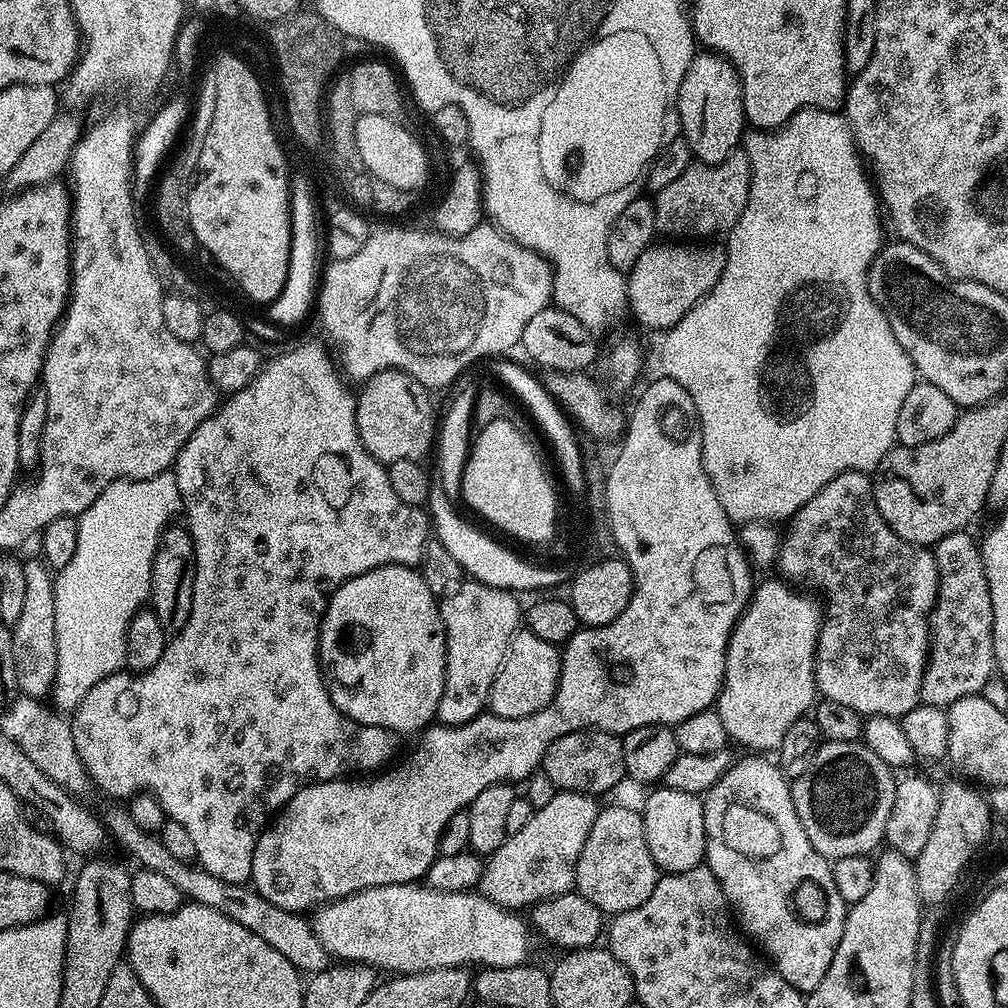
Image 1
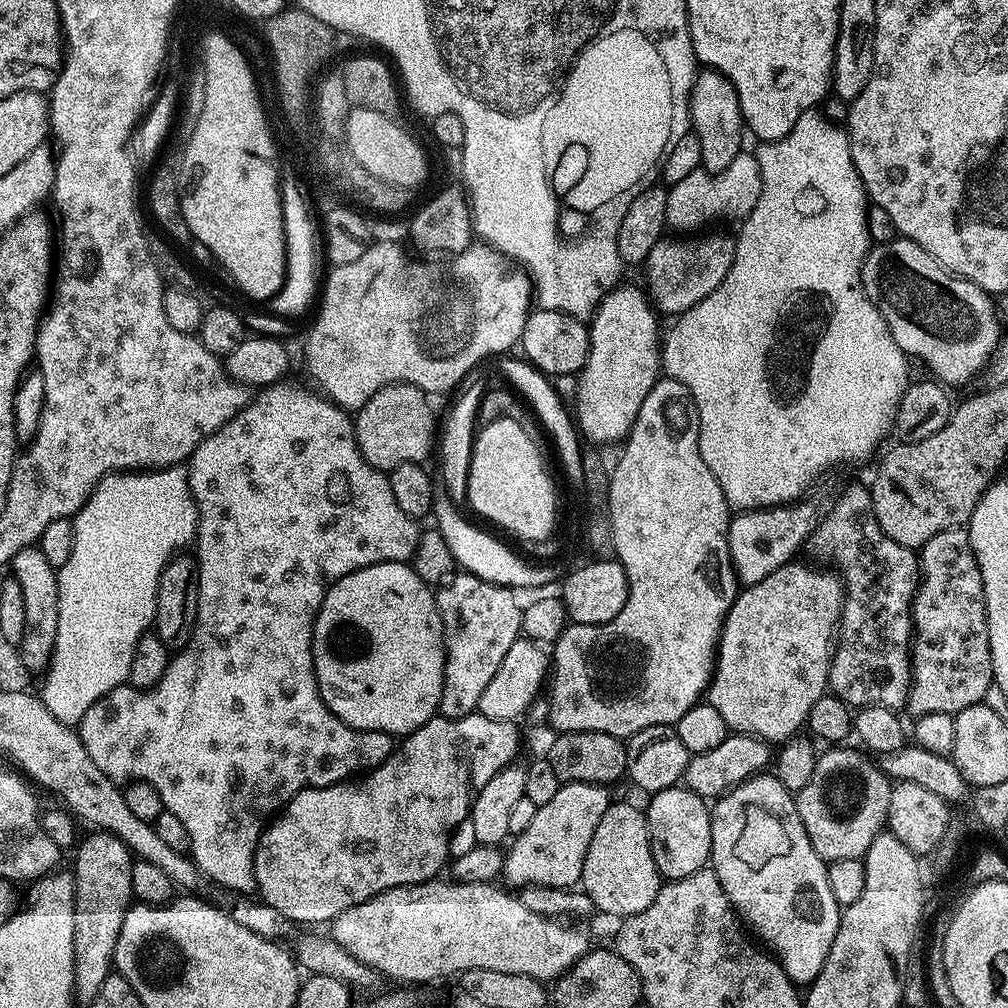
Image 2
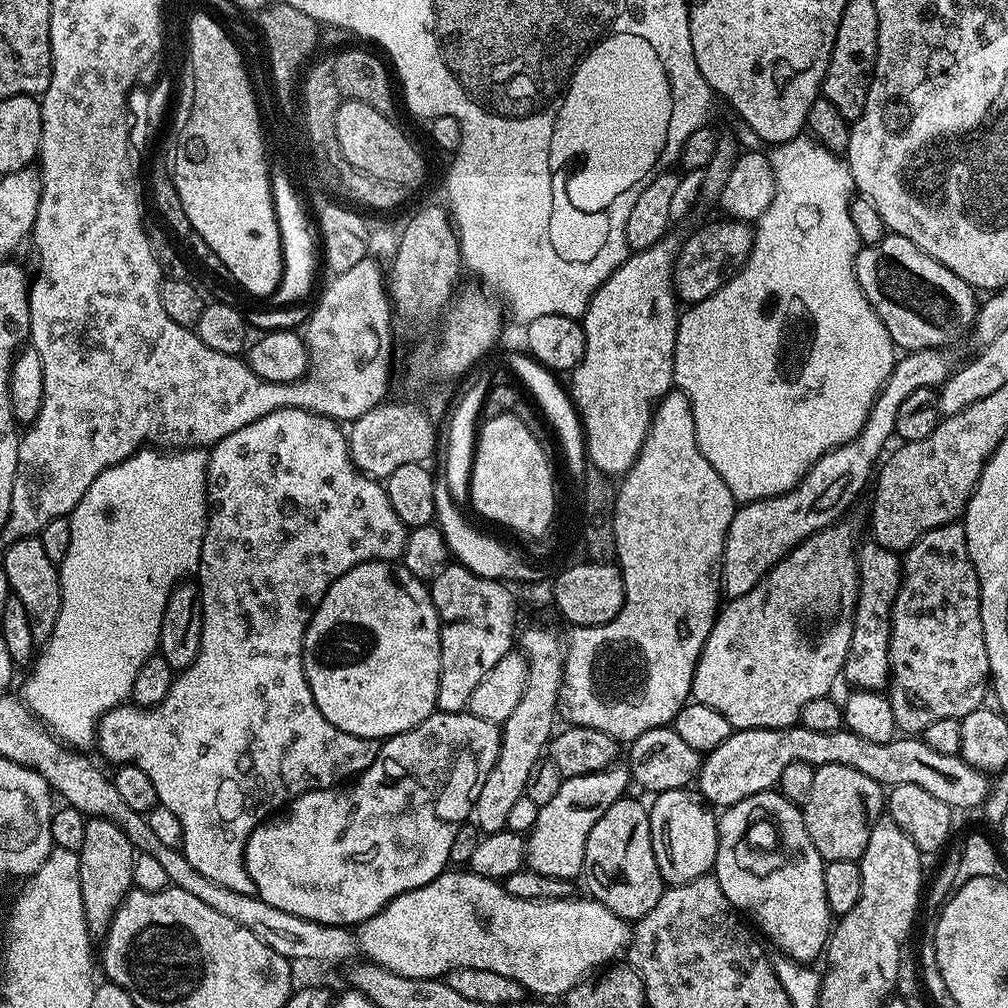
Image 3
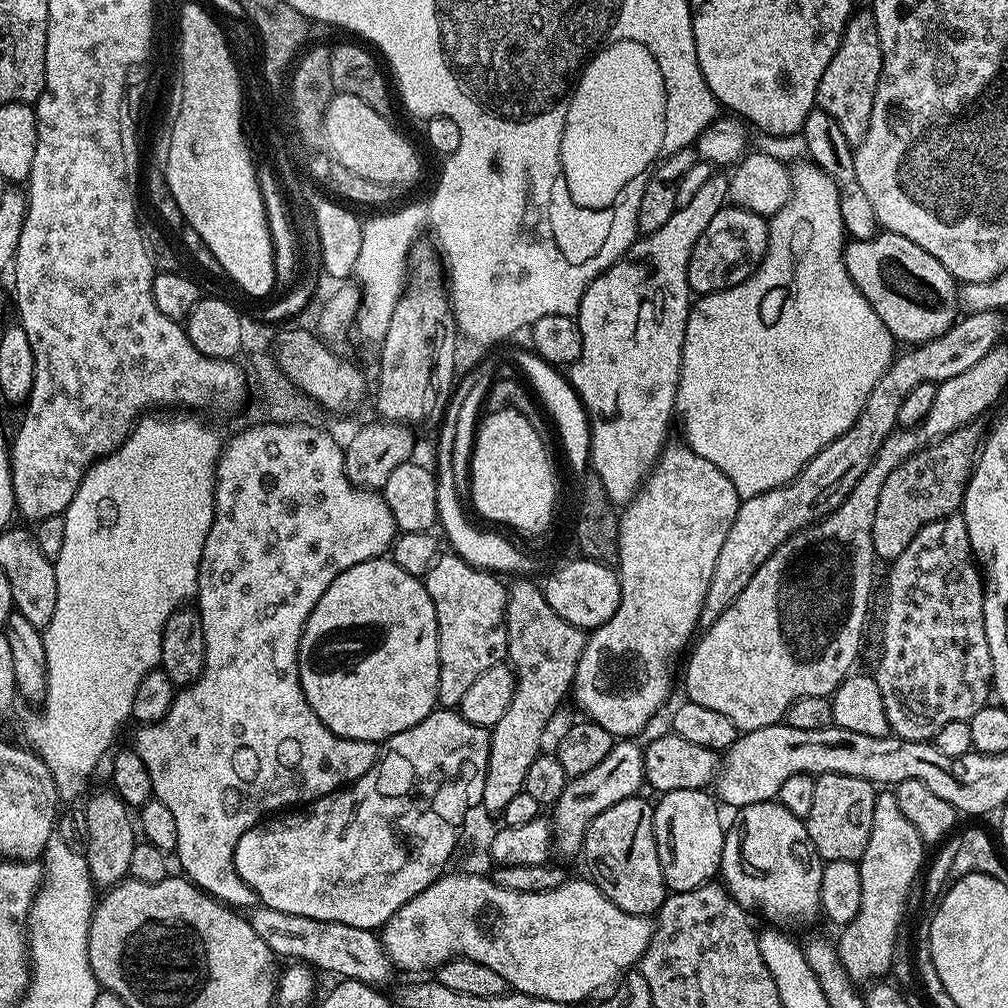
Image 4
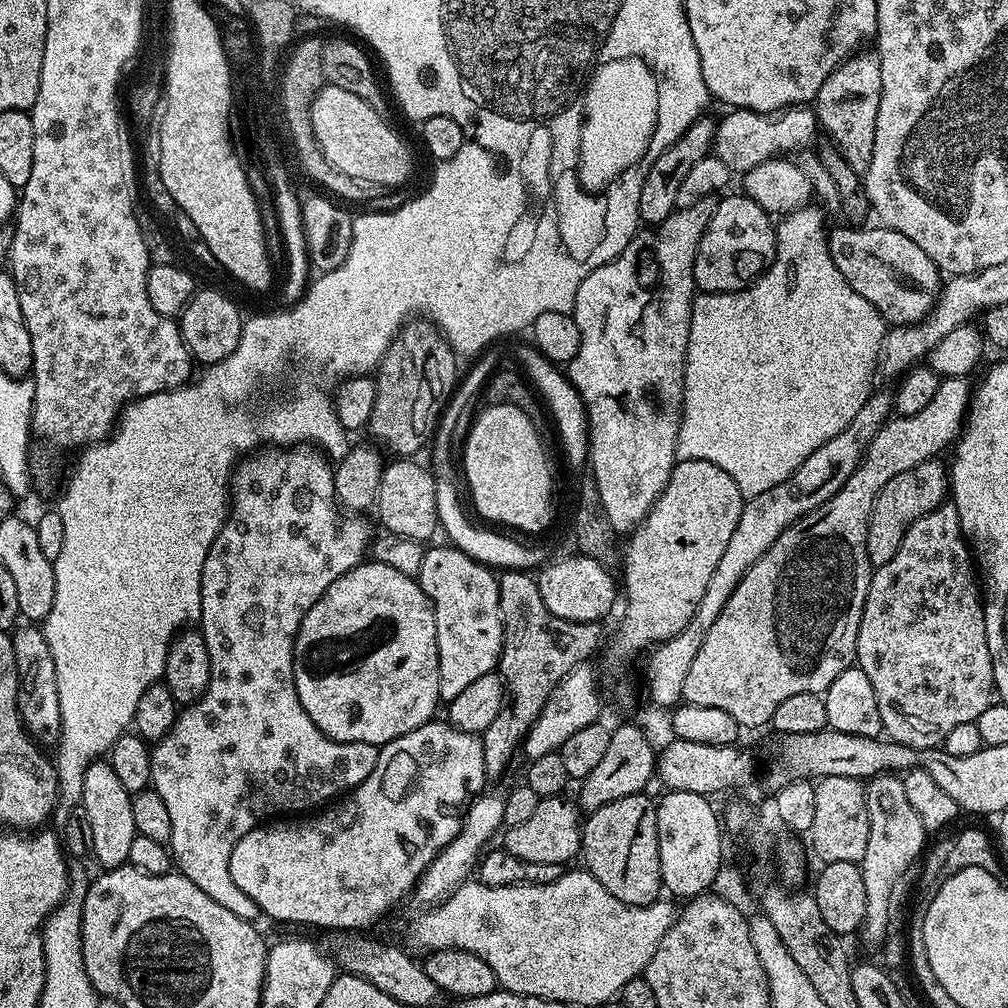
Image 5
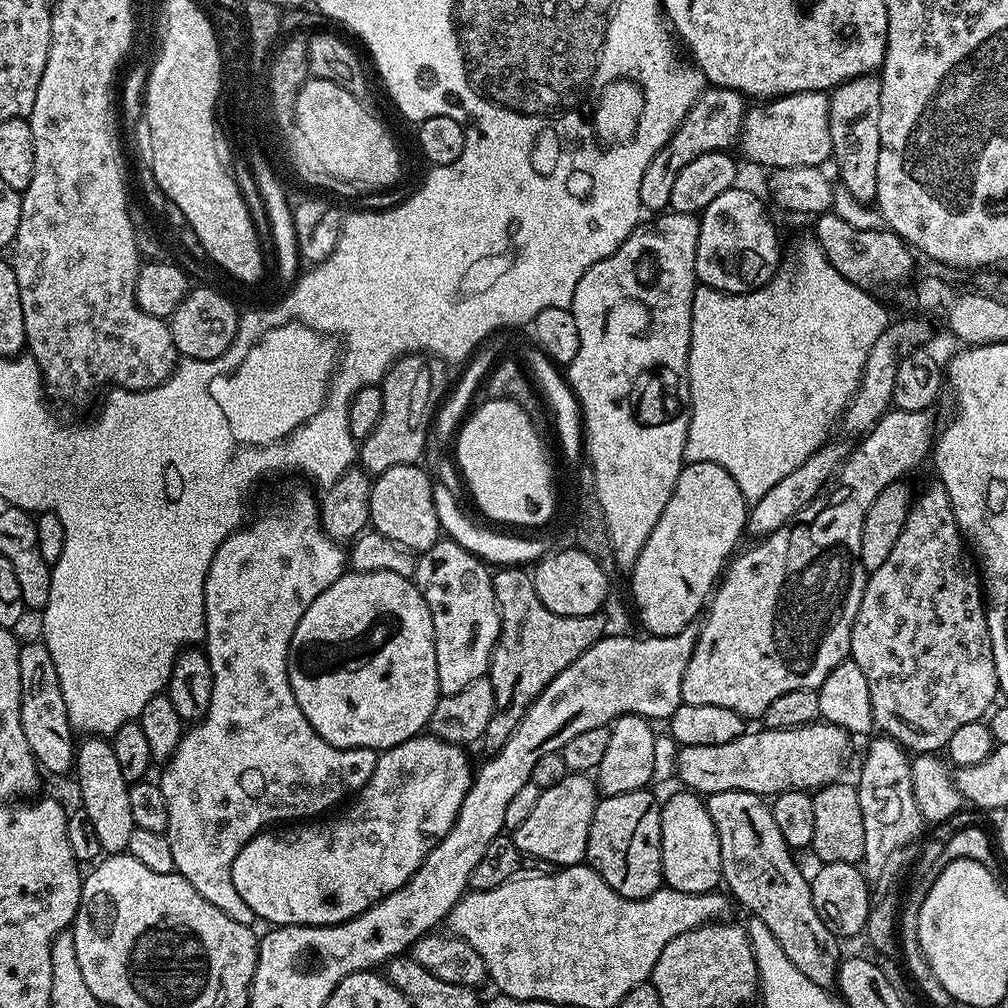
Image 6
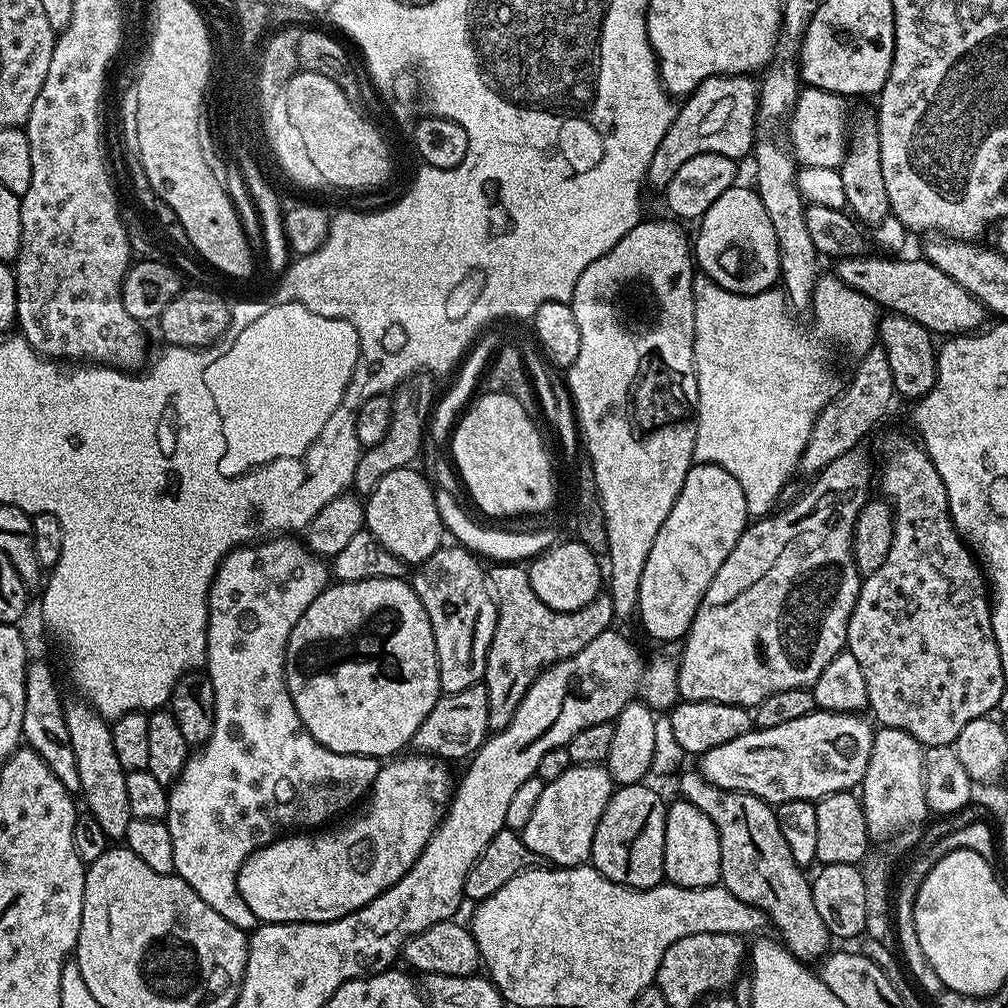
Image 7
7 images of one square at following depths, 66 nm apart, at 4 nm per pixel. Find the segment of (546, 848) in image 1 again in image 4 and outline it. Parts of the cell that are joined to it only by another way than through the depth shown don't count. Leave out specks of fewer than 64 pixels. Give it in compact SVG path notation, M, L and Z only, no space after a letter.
M632 738L617 739L610 754L606 754L606 758L602 758L602 762L594 766L594 770L569 779L566 790L562 790L562 794L556 799L551 809L552 816L550 815L554 848L557 853L560 851L564 856L572 856L576 852L577 855L584 847L584 835L590 822L594 822L594 818L598 818L602 810L614 806L614 802L622 802L635 796L641 791L640 787L645 787L644 749L636 743Z

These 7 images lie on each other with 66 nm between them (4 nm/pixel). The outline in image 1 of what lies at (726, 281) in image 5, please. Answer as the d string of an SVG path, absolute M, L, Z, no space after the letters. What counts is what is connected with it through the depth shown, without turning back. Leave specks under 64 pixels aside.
M653 242L638 257L632 269L626 275L628 278L628 308L636 315L636 320L644 328L660 328L667 330L688 313L722 278L722 270L726 266L727 251L720 248L716 242Z

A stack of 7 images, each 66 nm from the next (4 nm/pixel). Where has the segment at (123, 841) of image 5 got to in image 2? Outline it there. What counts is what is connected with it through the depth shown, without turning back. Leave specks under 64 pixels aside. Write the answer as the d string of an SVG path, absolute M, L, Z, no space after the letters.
M89 831L89 836L75 845L76 865L70 868L72 879L76 881L74 898L74 986L75 999L87 1006L98 994L102 982L113 971L112 955L118 940L118 930L122 928L122 918L126 918L129 908L134 903L130 886L130 870L134 863L131 850L112 832Z

